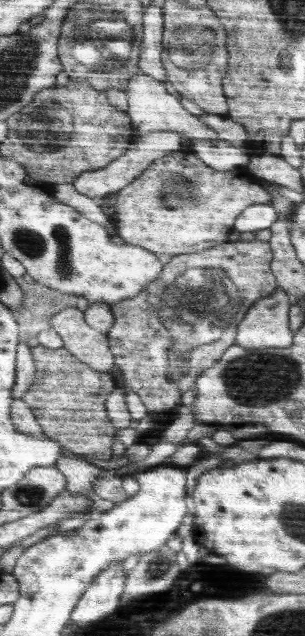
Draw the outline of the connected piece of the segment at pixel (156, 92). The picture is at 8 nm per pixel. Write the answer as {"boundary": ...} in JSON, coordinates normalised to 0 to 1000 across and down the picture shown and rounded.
{"boundary":[[[469,113],[430,123],[407,145],[420,162],[416,179],[430,184],[433,203],[439,203],[436,222],[446,222],[459,212],[511,206],[593,208],[630,219],[718,219],[705,204],[662,193],[652,182],[610,175],[590,159],[544,143],[538,131],[518,129]]]}

